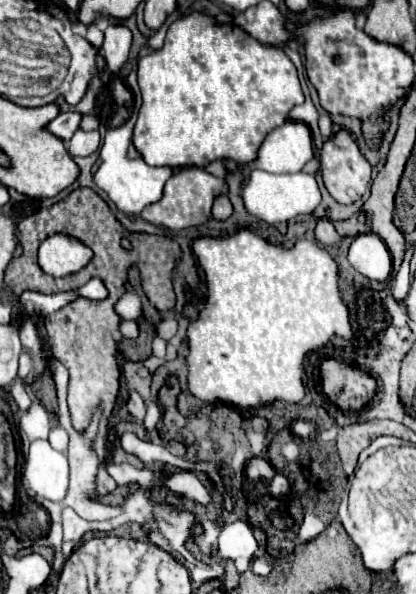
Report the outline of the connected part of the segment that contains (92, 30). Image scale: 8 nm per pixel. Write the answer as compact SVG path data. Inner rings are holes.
M90 24L90 26L86 26L86 40L100 52L102 50L102 42L104 42L104 34L96 24Z

